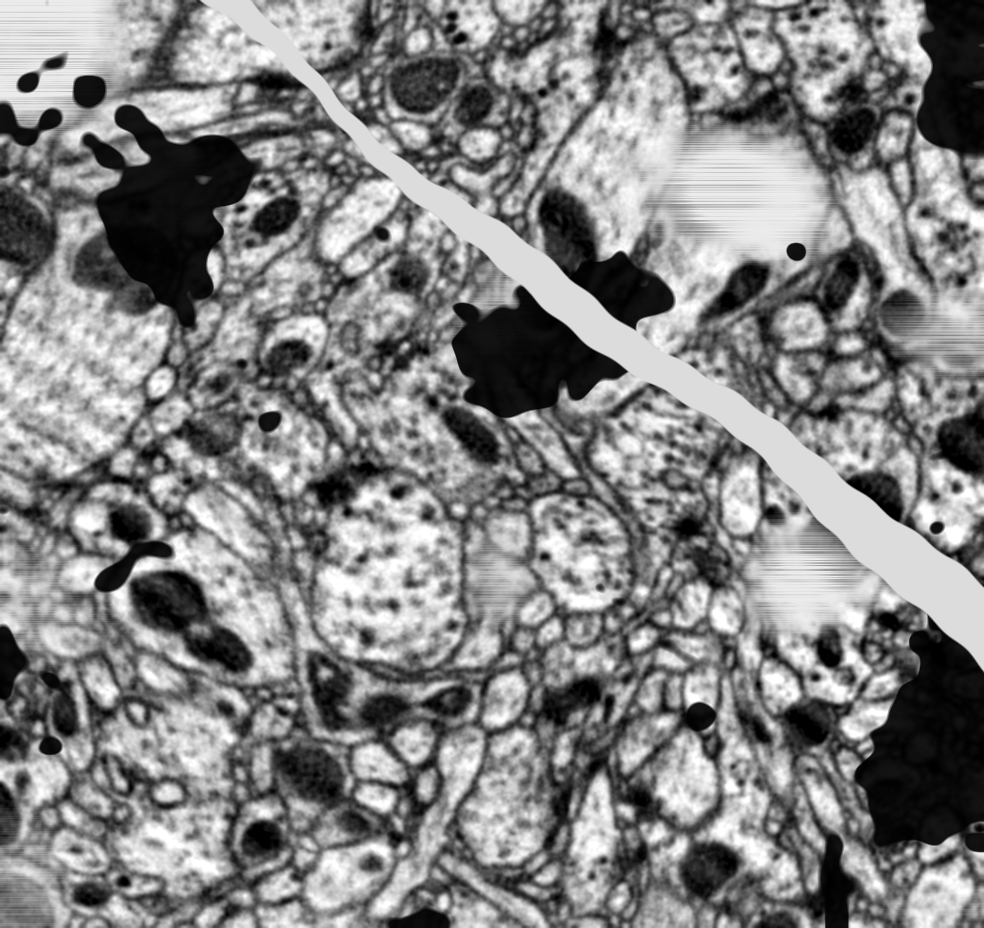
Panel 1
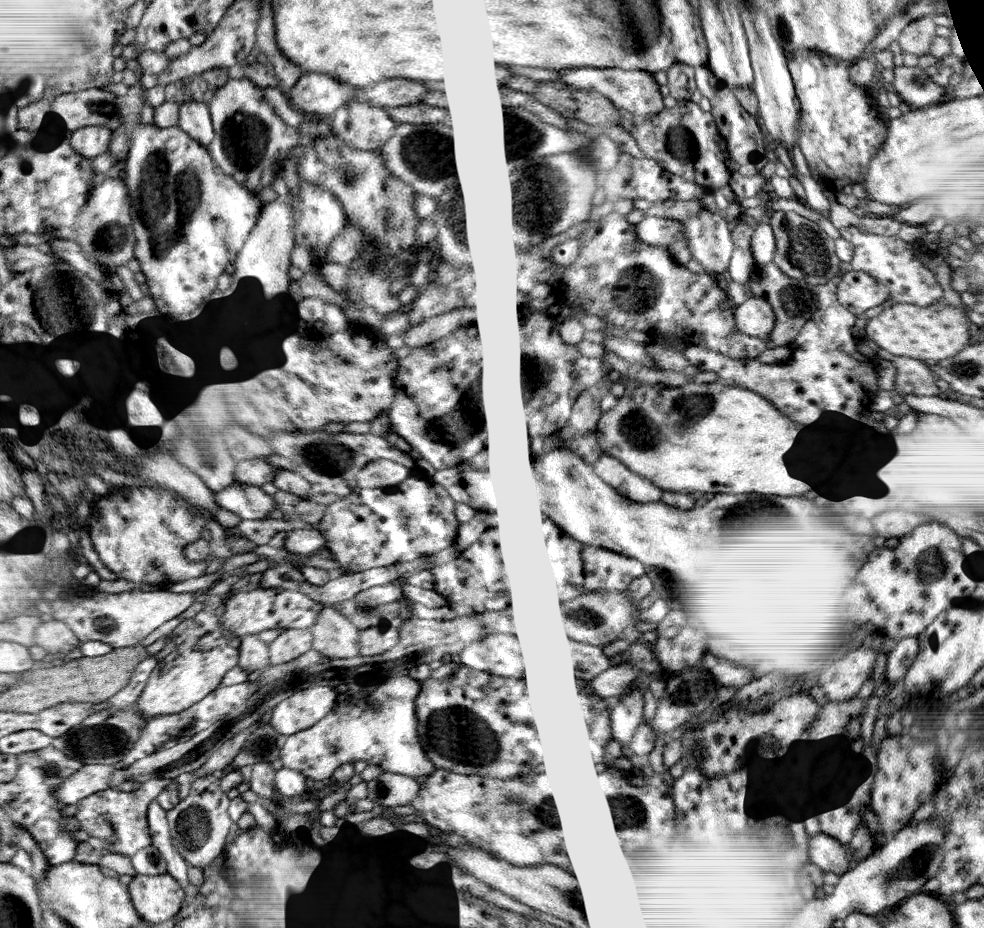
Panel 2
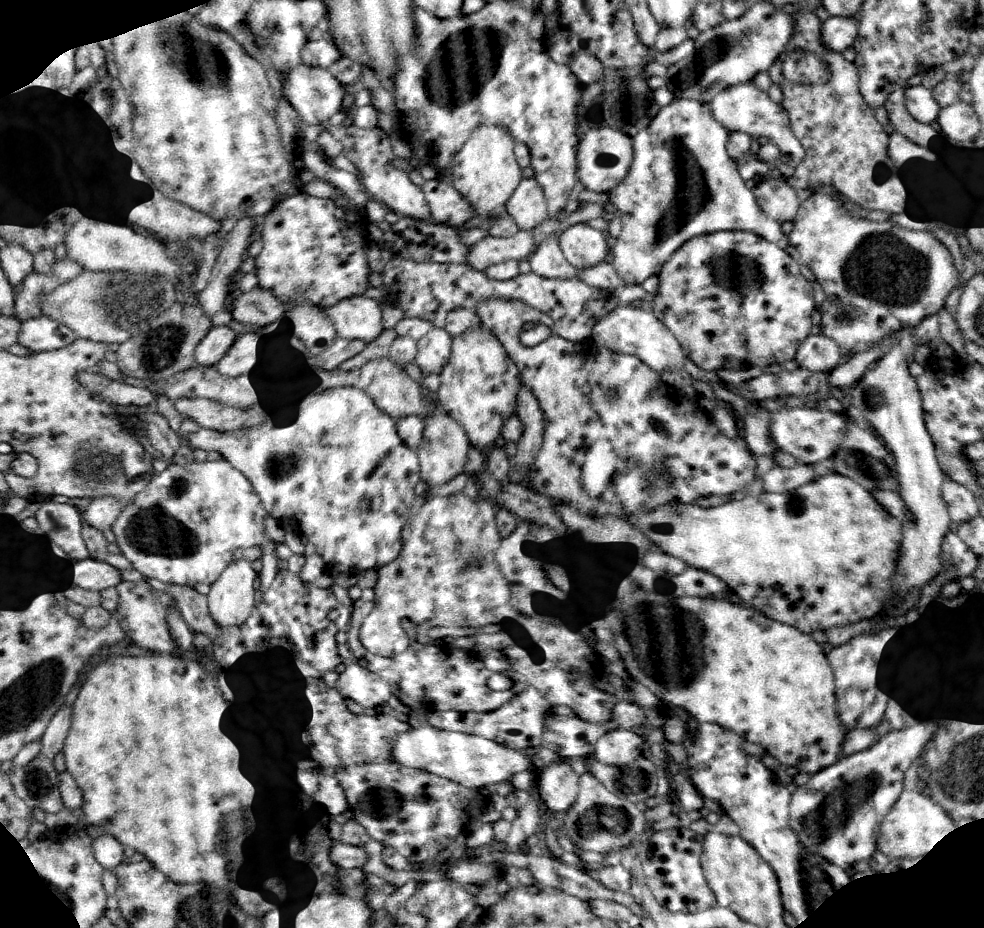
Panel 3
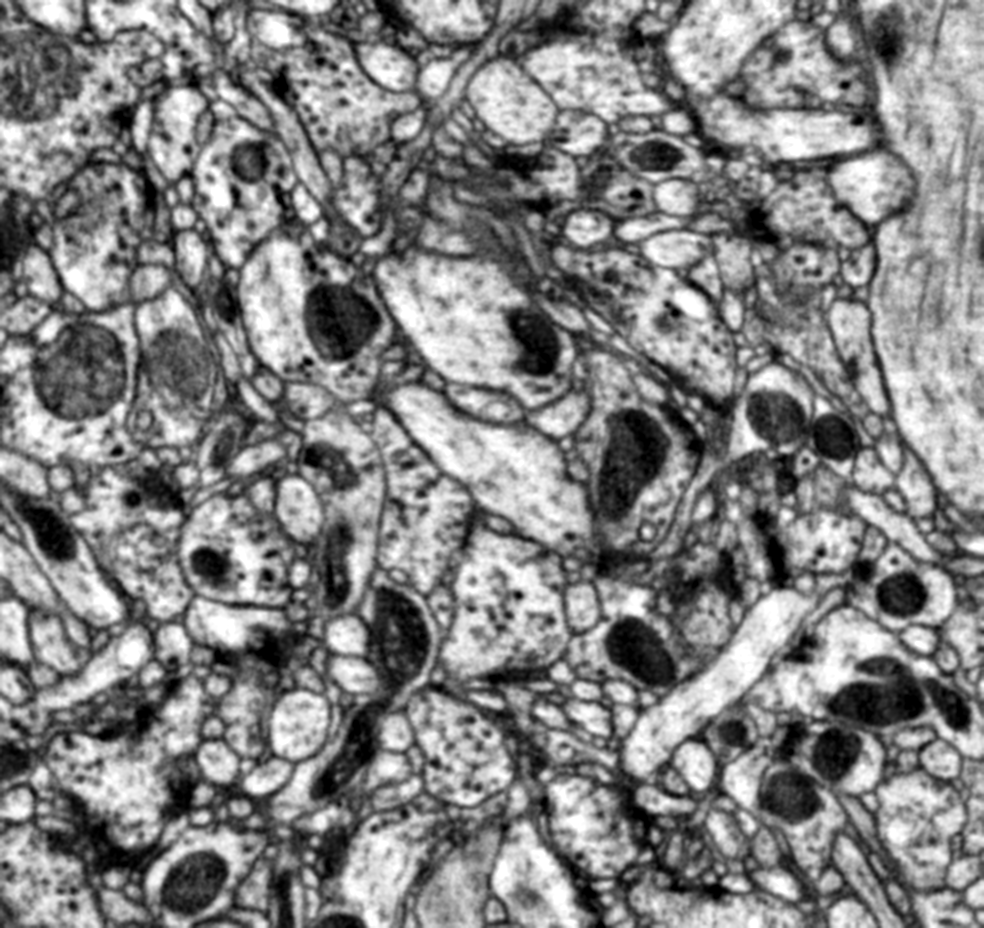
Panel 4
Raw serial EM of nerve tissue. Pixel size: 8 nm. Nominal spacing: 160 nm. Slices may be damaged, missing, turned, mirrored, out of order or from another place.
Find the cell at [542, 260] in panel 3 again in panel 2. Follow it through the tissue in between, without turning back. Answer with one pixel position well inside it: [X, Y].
[371, 598]

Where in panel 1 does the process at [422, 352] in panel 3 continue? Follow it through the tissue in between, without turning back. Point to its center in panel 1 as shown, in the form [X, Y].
[538, 607]

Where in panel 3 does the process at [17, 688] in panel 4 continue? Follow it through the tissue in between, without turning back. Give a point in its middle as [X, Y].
[920, 104]

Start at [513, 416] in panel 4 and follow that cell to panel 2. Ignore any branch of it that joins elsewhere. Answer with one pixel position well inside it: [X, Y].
[616, 475]

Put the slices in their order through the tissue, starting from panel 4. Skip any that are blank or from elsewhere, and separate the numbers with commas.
4, 2, 1, 3

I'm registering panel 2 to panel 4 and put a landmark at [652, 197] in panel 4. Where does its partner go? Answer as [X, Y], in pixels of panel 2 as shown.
[767, 260]

